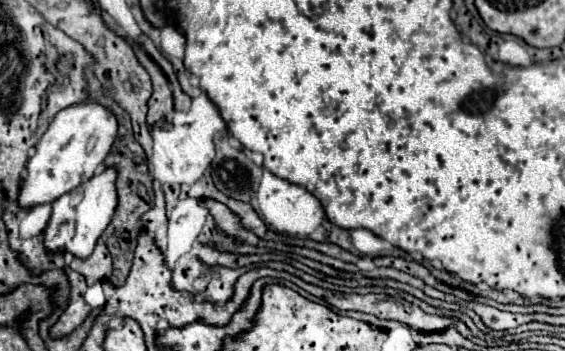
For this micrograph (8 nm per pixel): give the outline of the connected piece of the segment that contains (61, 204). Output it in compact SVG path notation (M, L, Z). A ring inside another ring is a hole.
M106 168L104 172L92 176L72 192L60 196L56 202L52 202L52 218L48 226L42 232L44 246L52 252L66 250L72 252L78 258L86 258L92 254L96 240L102 236L106 226L110 224L114 210L118 204L118 194L116 194L116 168Z

